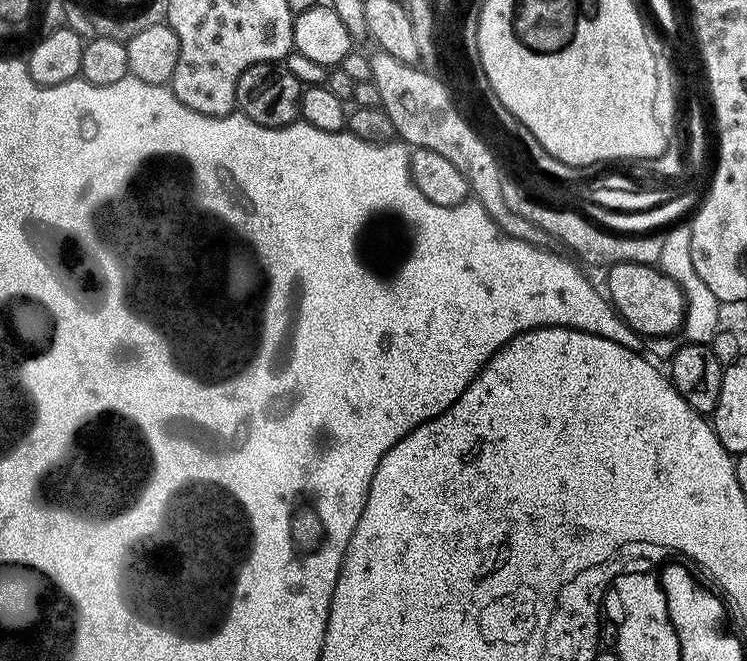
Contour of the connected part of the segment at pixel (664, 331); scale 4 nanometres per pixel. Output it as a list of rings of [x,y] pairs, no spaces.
[[[622,262],[608,268],[609,294],[607,299],[620,317],[645,338],[668,336],[684,322],[682,290],[659,267],[650,264]]]

